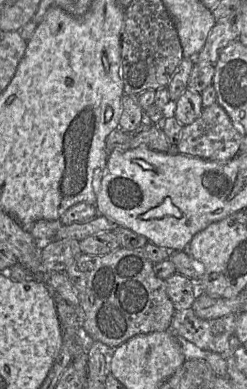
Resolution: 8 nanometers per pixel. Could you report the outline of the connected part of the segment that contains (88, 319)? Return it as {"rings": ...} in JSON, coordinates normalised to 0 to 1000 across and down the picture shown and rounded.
{"rings":[[[482,635],[425,656],[320,656],[263,699],[308,740],[336,794],[332,853],[352,856],[381,877],[466,897],[559,859],[688,848],[709,794],[680,763],[668,720],[632,710],[619,686],[623,679],[591,661],[579,638]]]}

